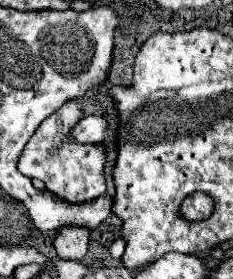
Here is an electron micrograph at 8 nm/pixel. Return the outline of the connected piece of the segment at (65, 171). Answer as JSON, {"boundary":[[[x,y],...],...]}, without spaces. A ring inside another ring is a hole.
{"boundary":[[[68,101],[62,105],[54,115],[42,121],[42,125],[36,129],[36,133],[26,143],[20,159],[18,159],[18,171],[30,179],[44,181],[46,189],[54,195],[70,201],[70,203],[82,203],[92,201],[106,193],[106,181],[104,181],[104,149],[100,145],[80,145],[68,141],[68,131],[82,119],[80,105],[76,101]]]}

